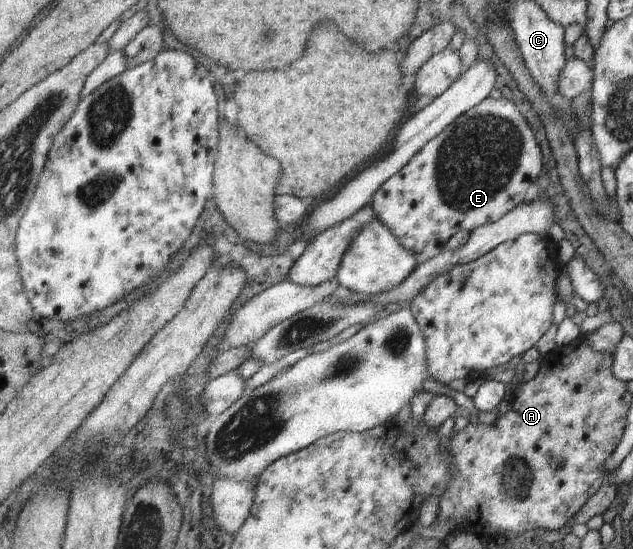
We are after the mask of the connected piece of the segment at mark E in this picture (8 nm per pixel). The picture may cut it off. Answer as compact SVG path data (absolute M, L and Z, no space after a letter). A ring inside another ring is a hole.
M488 98L462 114L439 136L430 140L407 166L394 174L373 197L374 210L379 220L390 226L392 234L416 256L418 263L426 263L447 251L447 243L460 230L472 232L480 226L497 222L506 216L514 206L524 203L526 190L542 170L540 148L528 122L512 102Z

